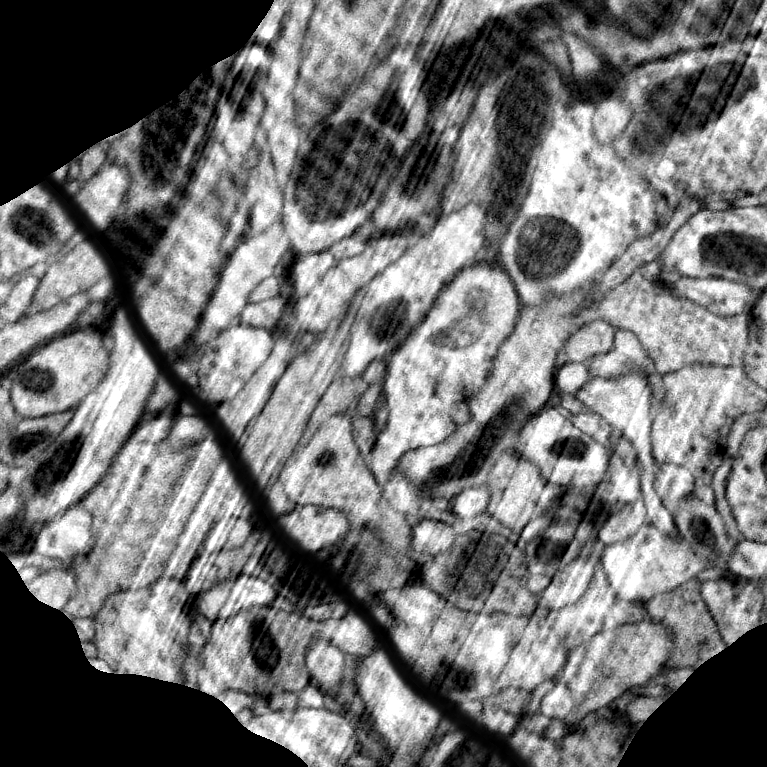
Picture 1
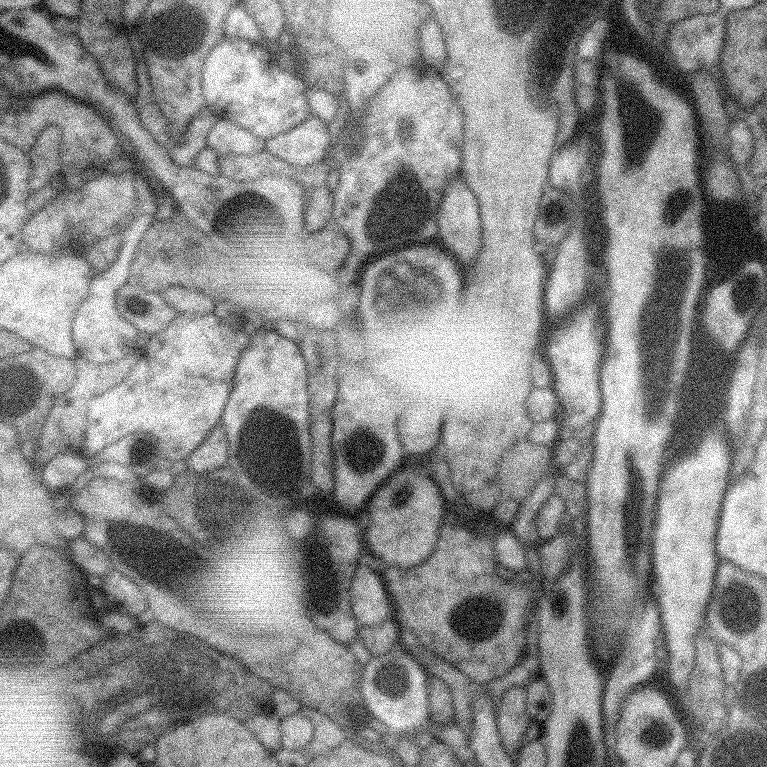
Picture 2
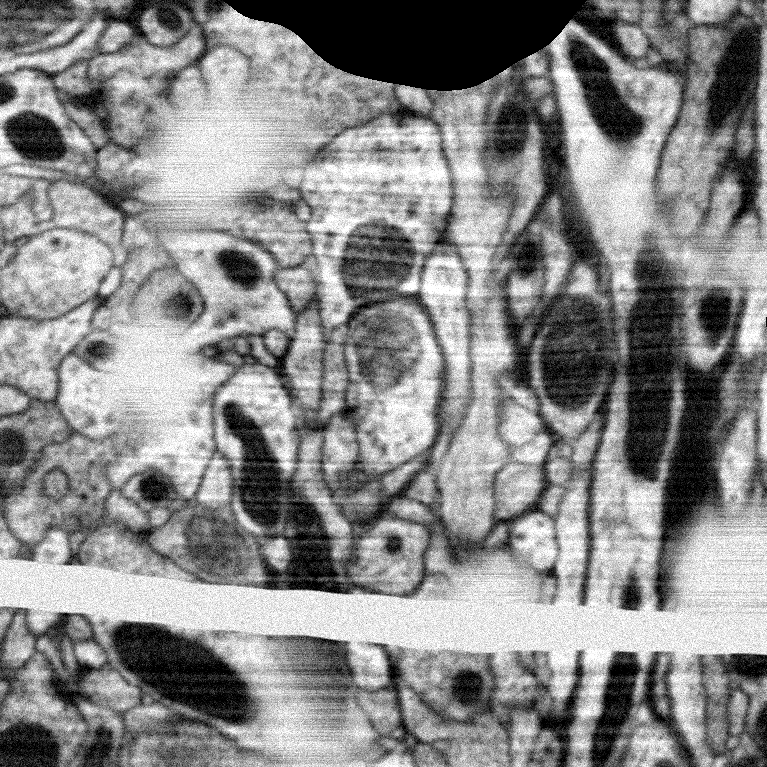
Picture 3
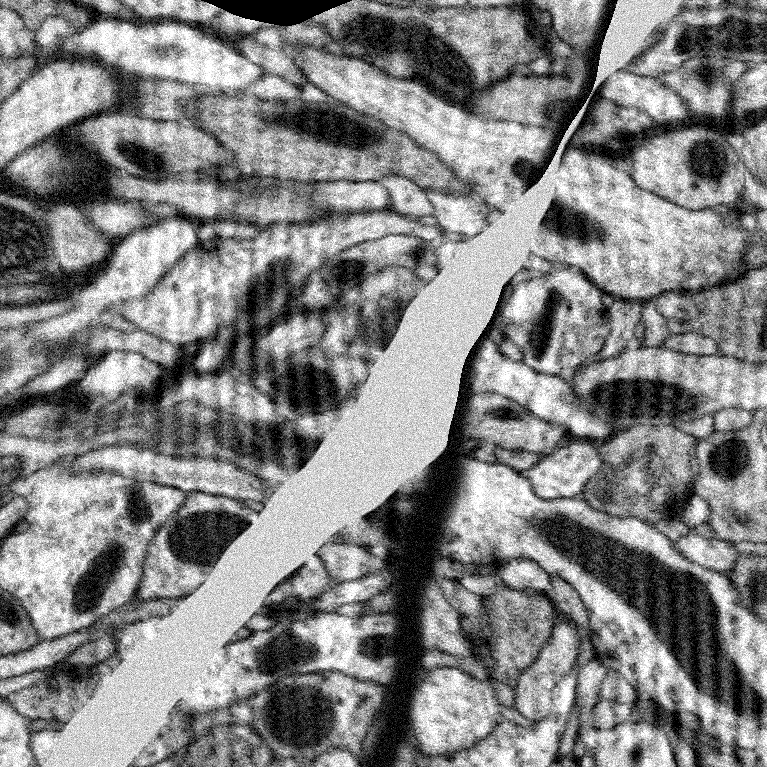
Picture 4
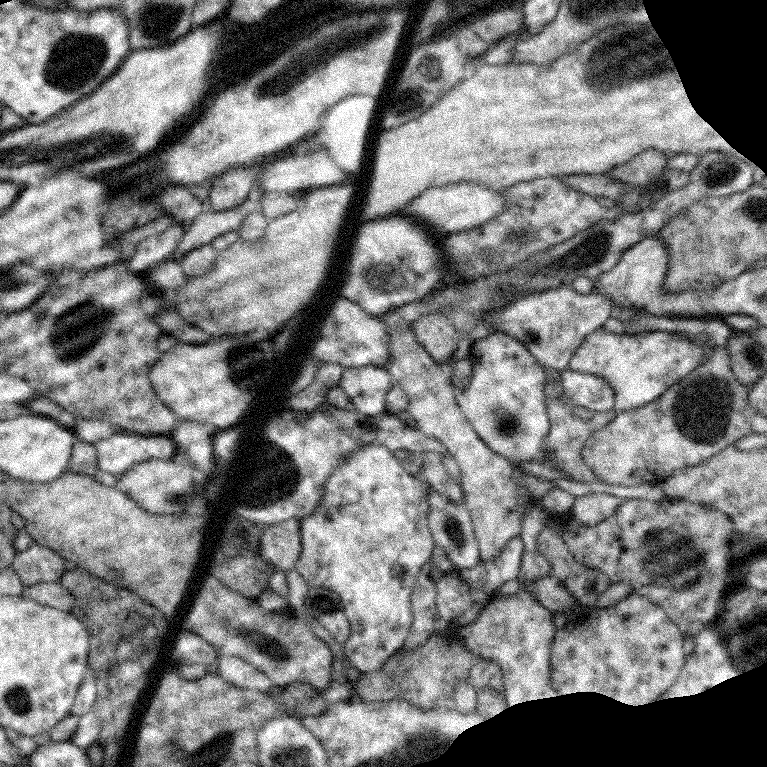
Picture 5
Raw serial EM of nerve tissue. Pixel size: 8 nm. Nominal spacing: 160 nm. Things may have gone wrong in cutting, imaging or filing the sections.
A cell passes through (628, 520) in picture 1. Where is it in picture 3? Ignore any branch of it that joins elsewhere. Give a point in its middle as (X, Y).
(236, 275)

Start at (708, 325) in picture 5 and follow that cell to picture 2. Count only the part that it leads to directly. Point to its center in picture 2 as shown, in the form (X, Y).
(239, 25)

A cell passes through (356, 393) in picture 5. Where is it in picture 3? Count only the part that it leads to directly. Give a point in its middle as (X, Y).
(379, 196)

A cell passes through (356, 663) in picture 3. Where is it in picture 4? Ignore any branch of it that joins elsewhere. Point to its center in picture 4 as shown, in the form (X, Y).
(560, 476)

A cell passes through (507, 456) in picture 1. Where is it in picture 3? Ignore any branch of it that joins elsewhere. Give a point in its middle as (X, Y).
(216, 492)

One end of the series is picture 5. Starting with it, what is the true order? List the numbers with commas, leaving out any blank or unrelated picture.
5, 2, 3, 1, 4

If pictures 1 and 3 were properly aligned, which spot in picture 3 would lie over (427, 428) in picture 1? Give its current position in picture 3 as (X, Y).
(344, 473)

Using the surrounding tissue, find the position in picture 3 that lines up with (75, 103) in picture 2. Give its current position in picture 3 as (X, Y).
(45, 164)

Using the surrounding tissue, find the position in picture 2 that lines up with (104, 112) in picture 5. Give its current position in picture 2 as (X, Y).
(689, 498)

